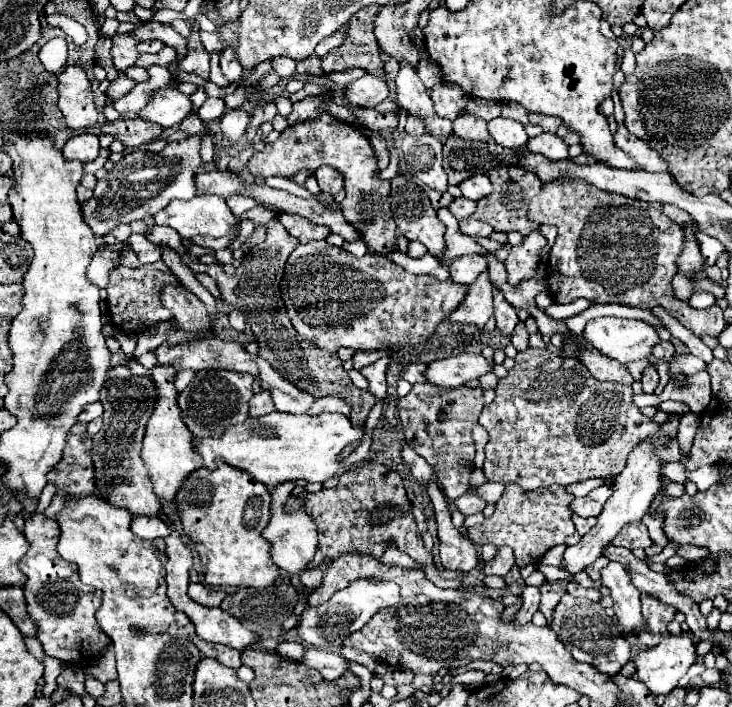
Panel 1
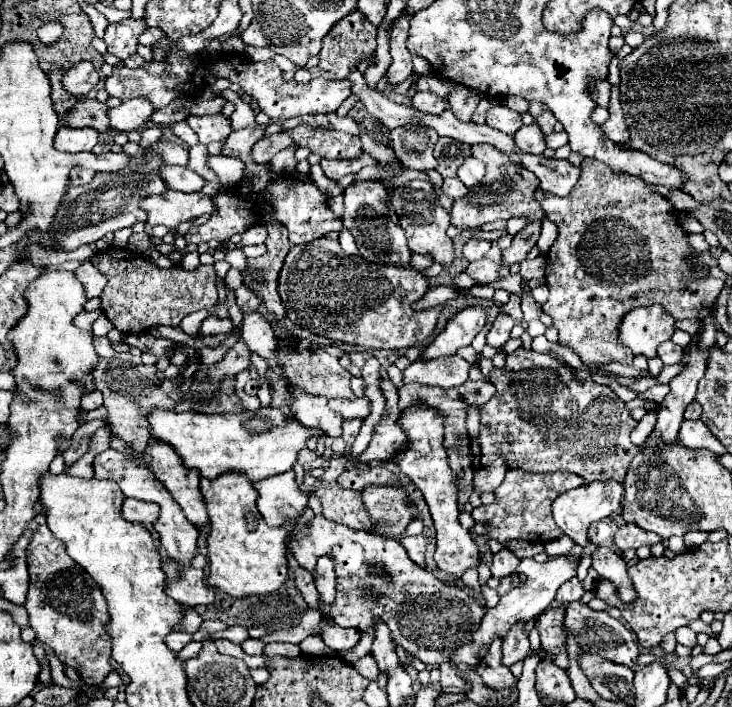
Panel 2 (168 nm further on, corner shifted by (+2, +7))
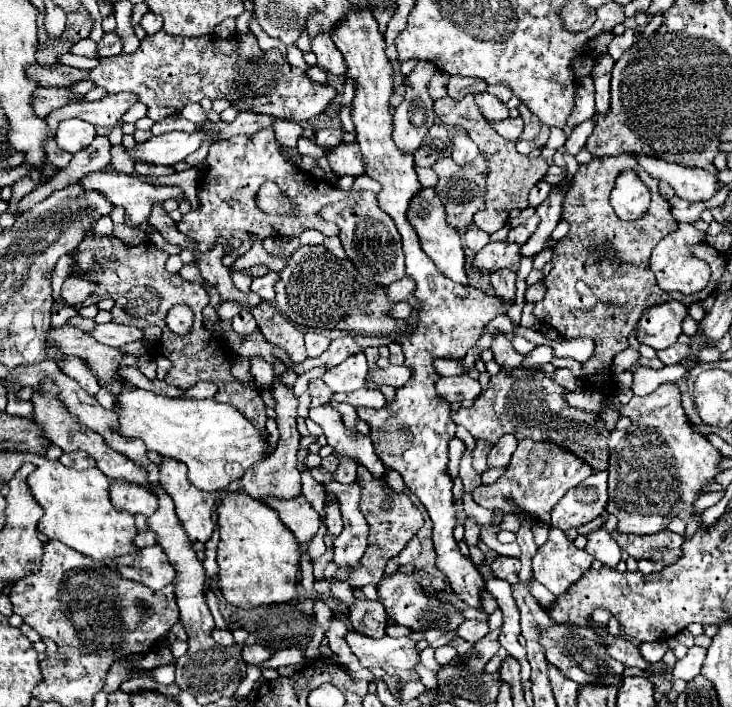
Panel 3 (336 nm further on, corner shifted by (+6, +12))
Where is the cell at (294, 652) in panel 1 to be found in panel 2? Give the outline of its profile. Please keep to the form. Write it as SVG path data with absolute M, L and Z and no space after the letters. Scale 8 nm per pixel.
M230 627L230 629L226 629L226 631L216 633L214 637L216 637L216 639L218 639L218 637L226 637L226 639L230 639L230 641L234 641L234 643L242 643L242 641L248 639L248 631L242 629L242 627Z

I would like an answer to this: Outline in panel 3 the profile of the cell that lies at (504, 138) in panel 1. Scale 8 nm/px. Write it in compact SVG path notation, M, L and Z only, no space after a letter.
M480 92L480 94L476 96L476 104L478 104L482 116L486 118L486 122L490 122L490 124L508 118L508 108L506 108L506 104L500 102L496 96L490 96L488 92Z

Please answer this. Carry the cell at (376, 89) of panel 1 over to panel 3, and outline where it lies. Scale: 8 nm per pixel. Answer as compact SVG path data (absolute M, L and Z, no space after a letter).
M160 30L154 36L146 36L134 54L118 54L118 56L102 58L100 66L90 72L78 70L72 66L62 66L62 64L56 64L54 68L44 68L44 66L34 64L34 68L30 68L30 76L38 78L40 86L72 86L80 80L92 80L96 86L104 88L108 94L118 94L124 90L134 92L140 98L140 102L148 106L148 116L154 122L170 114L178 114L186 106L186 102L200 102L202 98L210 98L210 100L226 98L240 110L268 114L272 118L282 118L282 120L292 120L292 122L306 122L314 116L320 116L338 94L334 86L314 82L304 74L304 70L290 66L280 56L280 50L276 48L260 50L258 40L254 36L242 36L242 34L234 34L232 38L220 40L216 36L182 38L182 36L172 36Z

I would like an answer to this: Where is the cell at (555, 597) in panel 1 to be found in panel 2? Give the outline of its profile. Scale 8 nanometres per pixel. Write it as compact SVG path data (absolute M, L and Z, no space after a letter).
M554 609L554 611L546 611L540 615L538 619L538 631L542 637L542 649L546 649L546 653L552 655L554 665L558 665L560 669L568 671L568 653L564 649L564 639L566 633L562 629L562 621L564 621L564 609Z

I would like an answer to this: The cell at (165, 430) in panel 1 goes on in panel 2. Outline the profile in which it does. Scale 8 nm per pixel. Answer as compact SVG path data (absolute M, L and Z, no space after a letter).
M166 443L150 447L150 469L182 507L186 519L196 529L202 529L208 523L208 513L200 493L200 473L188 471L176 451Z

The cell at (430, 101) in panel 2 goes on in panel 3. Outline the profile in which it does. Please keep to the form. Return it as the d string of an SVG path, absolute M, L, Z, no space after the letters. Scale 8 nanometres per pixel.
M444 72L434 74L434 78L428 84L428 94L432 96L432 100L438 100L438 98L446 96L446 80L448 80L448 76Z

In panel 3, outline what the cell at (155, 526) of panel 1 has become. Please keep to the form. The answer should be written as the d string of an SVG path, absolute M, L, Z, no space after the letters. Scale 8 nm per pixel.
M116 480L112 482L110 496L114 508L118 508L120 512L150 516L158 508L158 498L146 488L138 488L136 484L118 484Z

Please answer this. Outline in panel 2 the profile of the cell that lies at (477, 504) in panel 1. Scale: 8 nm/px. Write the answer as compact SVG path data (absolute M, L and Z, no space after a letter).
M496 459L492 465L482 467L482 469L474 475L474 489L478 489L480 493L494 491L494 489L502 483L506 471L508 471L508 469L506 469L506 461Z

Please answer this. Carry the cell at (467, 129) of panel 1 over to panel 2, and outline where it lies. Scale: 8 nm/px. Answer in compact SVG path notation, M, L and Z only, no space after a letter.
M456 85L454 93L450 93L448 97L450 109L452 113L460 119L460 121L470 121L472 111L478 107L480 103L480 95L474 89L466 89L464 85Z

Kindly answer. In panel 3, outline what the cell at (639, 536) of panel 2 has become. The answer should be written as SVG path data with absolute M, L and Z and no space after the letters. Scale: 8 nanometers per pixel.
M608 514L602 528L608 530L610 536L618 542L618 546L636 560L652 558L652 560L664 560L664 564L672 564L674 560L678 560L678 550L684 544L684 538L670 530L662 530L658 534L648 534L648 536L622 534L616 530L616 518L612 514Z

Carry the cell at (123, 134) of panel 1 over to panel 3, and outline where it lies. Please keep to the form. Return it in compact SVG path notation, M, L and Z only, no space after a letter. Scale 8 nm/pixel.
M38 88L38 92L34 92L34 114L38 118L46 118L52 110L58 110L70 102L78 102L82 98L78 98L70 88Z

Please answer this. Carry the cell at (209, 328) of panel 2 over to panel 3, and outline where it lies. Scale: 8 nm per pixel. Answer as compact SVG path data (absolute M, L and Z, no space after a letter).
M222 302L222 304L218 306L218 318L220 318L220 320L232 320L232 318L234 318L238 312L240 312L238 304Z

